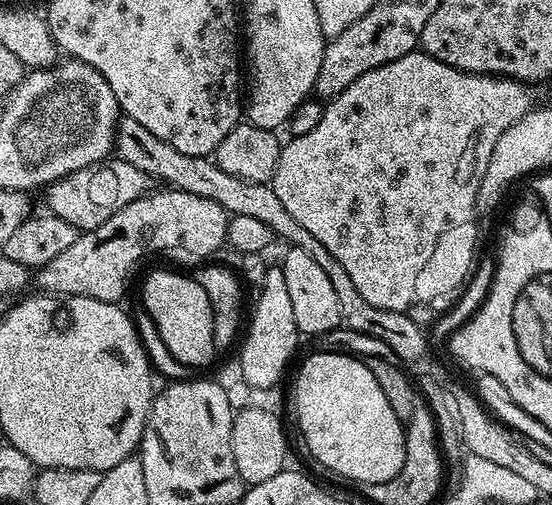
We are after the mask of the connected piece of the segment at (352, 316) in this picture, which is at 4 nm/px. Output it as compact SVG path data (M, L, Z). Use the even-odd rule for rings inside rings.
M127 115L119 119L118 127L114 129L113 151L117 159L132 162L132 166L144 170L144 174L148 174L151 181L163 180L166 183L163 185L180 192L196 194L196 198L212 198L212 202L219 204L230 216L260 218L260 222L264 222L264 226L268 226L275 237L283 236L287 245L304 250L304 254L320 262L320 270L328 274L328 282L332 282L332 290L336 290L336 302L340 302L342 324L347 329L380 339L392 348L402 362L418 360L425 354L428 336L425 331L422 333L421 326L406 312L380 310L380 306L372 306L372 302L366 301L360 290L352 286L352 278L348 278L344 266L340 266L340 262L336 262L336 258L332 258L332 254L328 254L328 250L324 250L324 246L316 242L316 238L312 238L312 234L308 234L308 230L304 230L304 226L300 226L300 222L296 222L292 214L288 214L288 210L284 210L280 198L276 198L269 183L257 184L239 176L224 174L224 170L220 170L220 166L214 163L210 156L180 154L176 146L168 146L168 142L156 138L152 130L140 126L136 118Z

